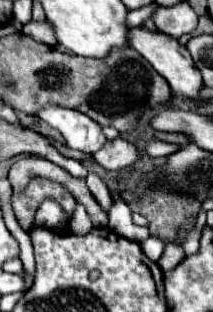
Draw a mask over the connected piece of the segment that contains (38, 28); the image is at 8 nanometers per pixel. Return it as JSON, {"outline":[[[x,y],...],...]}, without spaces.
{"outline":[[[46,18],[40,20],[40,22],[30,20],[28,24],[22,26],[22,34],[34,38],[36,42],[44,42],[44,44],[48,44],[48,46],[58,46],[56,34],[52,34],[52,26],[48,26],[48,20],[46,20]]]}

